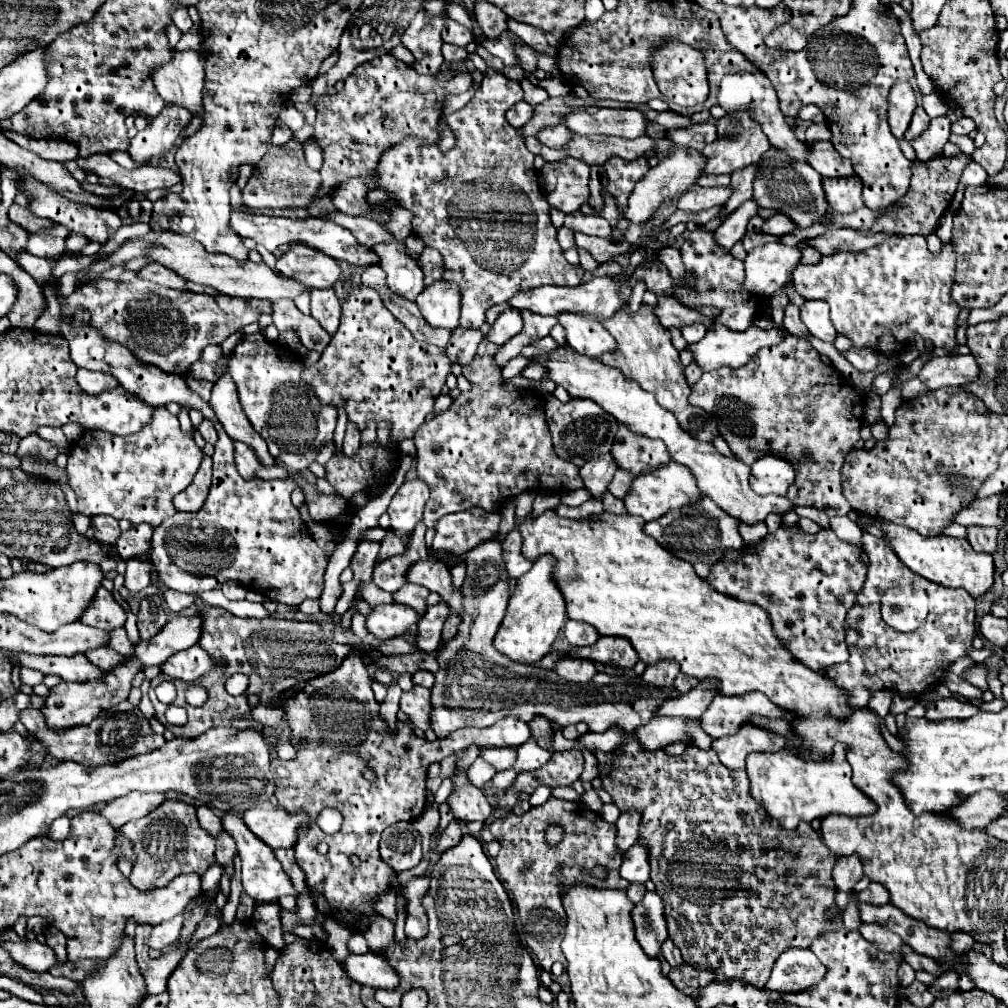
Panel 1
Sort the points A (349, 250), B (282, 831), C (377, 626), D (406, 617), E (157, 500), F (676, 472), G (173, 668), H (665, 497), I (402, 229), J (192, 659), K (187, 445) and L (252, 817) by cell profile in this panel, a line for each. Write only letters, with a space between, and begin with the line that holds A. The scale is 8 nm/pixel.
A
B L
C D
E K
F H
G J
I

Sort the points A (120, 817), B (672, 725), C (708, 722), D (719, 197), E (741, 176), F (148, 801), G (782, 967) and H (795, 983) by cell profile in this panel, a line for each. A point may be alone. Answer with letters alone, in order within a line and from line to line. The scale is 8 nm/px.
A F
B
C
D
E
G H

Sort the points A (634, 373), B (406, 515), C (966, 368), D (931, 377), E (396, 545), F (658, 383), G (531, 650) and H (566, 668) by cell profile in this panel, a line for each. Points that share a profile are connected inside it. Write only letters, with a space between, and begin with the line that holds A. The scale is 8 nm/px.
A F
B
C D
E
G
H

